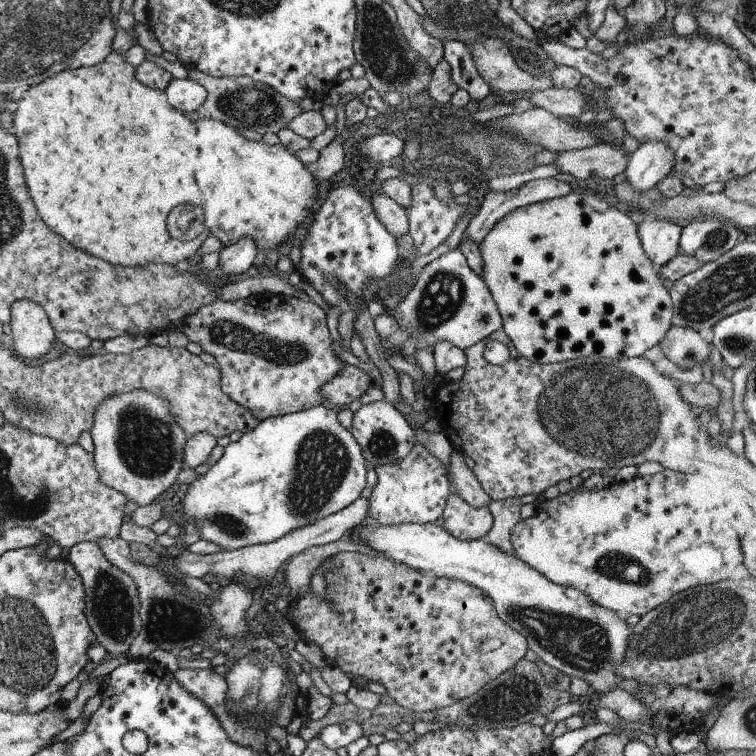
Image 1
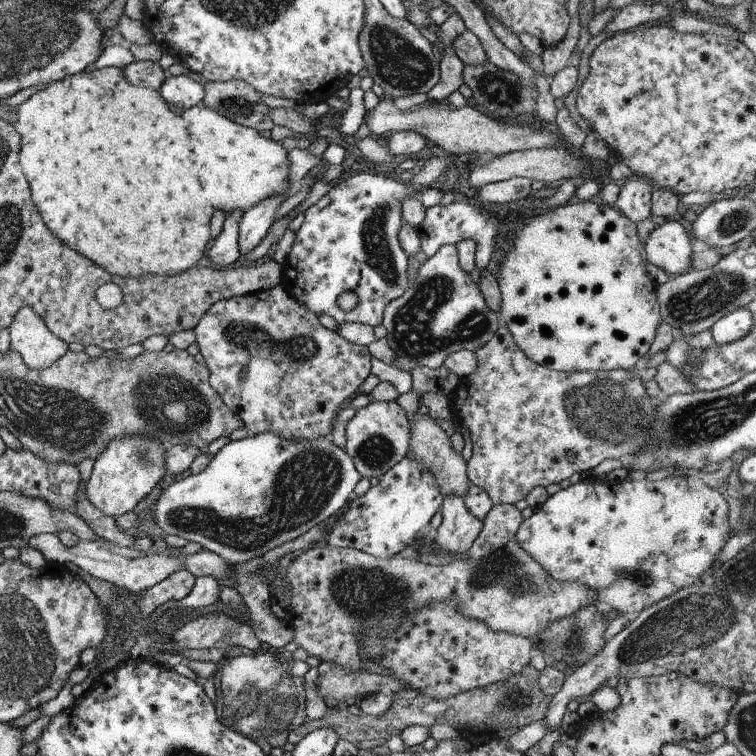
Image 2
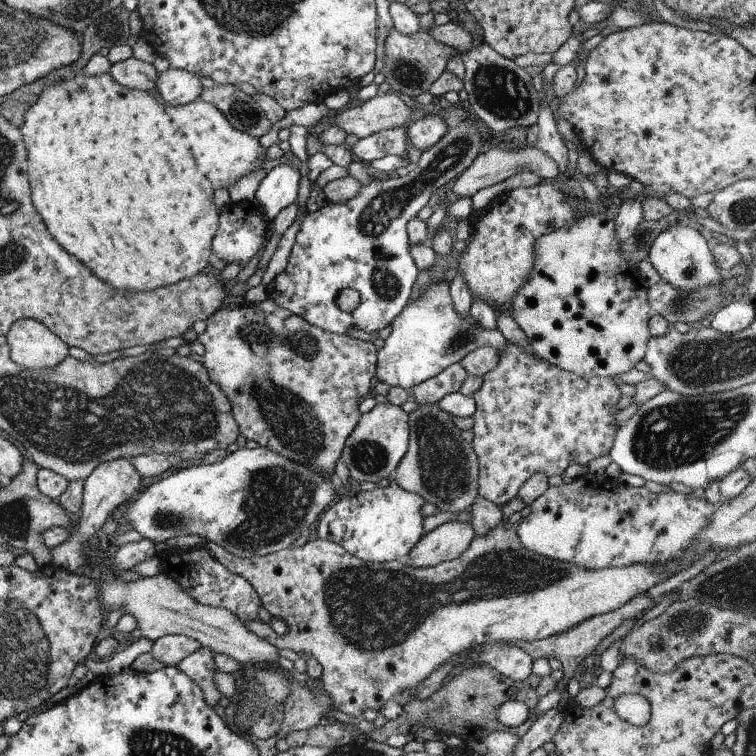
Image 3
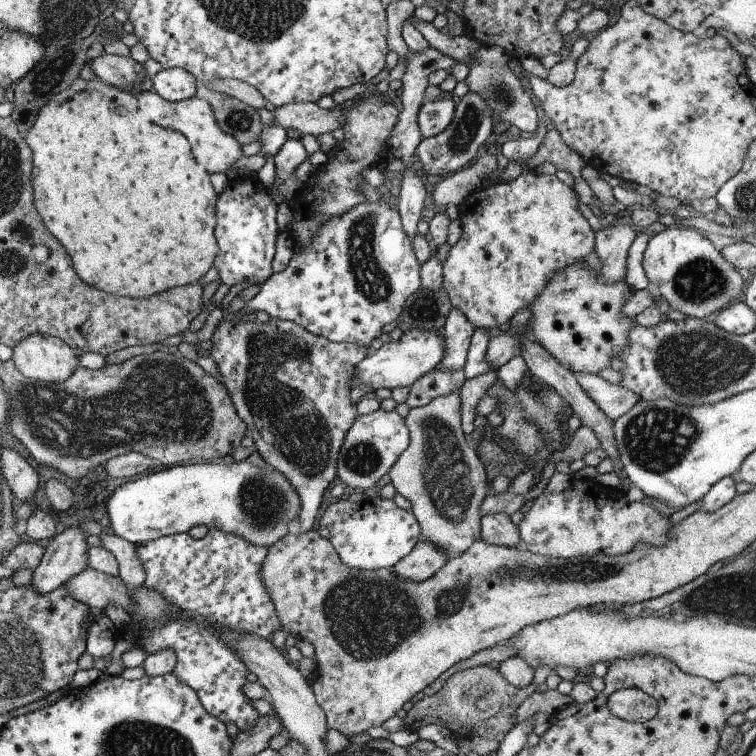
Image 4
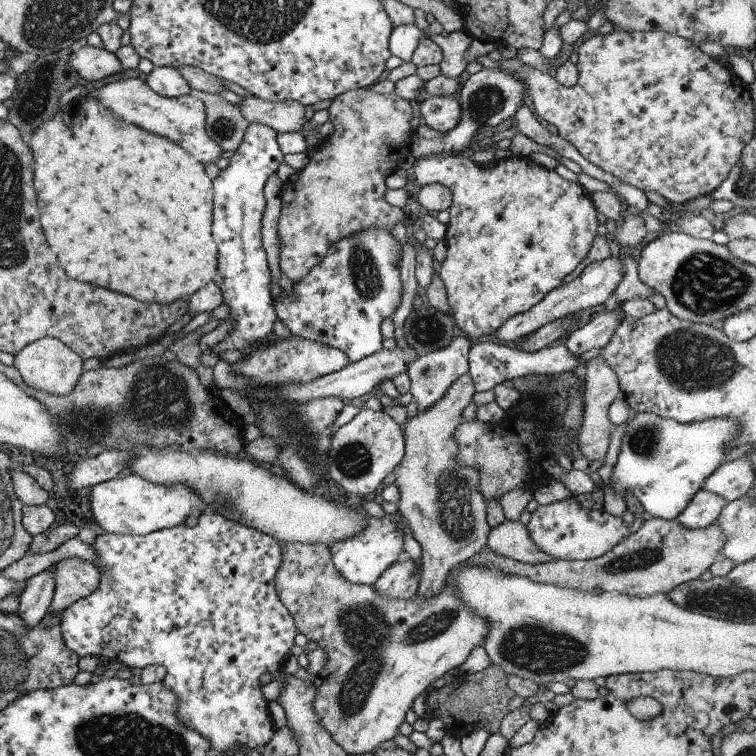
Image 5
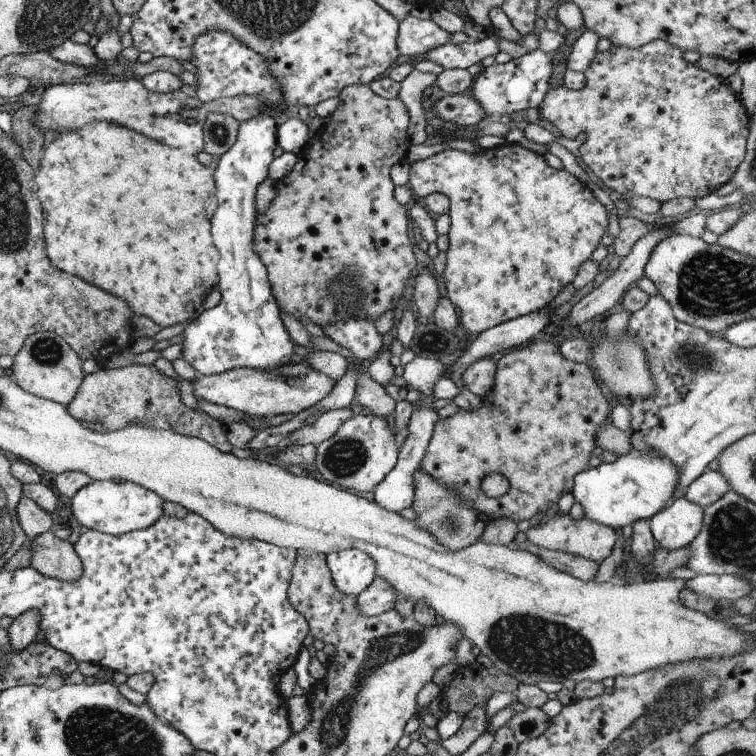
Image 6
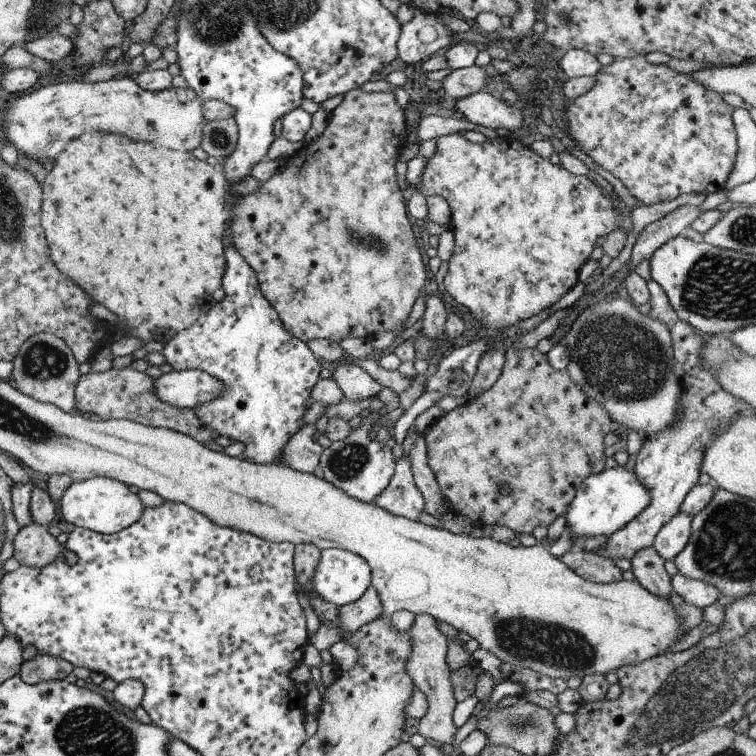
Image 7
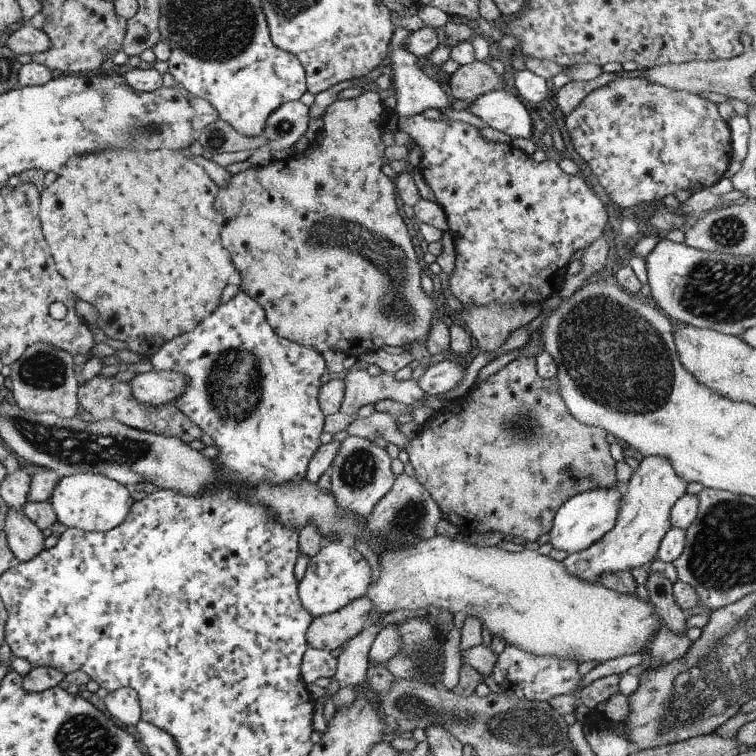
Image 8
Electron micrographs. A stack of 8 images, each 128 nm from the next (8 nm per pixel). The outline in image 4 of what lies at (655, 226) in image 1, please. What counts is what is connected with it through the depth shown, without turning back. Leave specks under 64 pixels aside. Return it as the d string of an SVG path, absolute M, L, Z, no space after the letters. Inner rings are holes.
M670 226L648 238L641 266L650 289L663 298L670 309L689 318L702 319L729 306L743 293L744 282L736 268L721 258L719 250L699 230Z

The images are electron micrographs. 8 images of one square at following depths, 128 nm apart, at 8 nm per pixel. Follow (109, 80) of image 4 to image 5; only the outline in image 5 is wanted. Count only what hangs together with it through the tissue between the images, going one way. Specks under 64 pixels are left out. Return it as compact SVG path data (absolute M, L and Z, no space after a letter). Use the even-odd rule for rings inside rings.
M91 45L74 47L74 51L69 54L69 66L80 78L88 81L103 78L109 81L119 77L123 70L115 54Z

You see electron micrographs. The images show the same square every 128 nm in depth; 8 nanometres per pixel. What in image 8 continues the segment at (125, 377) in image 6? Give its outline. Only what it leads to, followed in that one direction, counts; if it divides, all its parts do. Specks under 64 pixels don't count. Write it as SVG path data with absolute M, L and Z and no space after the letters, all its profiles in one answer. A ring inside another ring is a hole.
M97 374L89 380L78 384L77 400L85 412L89 412L95 420L113 419L129 428L135 430L145 430L161 436L173 436L181 442L191 442L199 439L202 435L201 430L173 404L162 405L143 404L131 396L129 382L121 382L115 379L115 376L101 376Z

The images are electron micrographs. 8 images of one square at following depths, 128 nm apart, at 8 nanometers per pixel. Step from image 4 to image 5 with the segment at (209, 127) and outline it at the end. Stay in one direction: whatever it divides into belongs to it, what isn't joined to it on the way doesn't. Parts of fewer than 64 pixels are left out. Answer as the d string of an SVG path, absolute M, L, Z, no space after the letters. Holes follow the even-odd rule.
M137 77L110 79L101 88L90 89L88 95L93 96L95 100L101 100L101 104L107 110L111 110L115 116L119 116L121 120L135 124L137 128L143 128L149 134L157 134L157 136L163 136L175 142L201 164L214 162L221 155L221 148L205 132L204 106L196 97L190 95L177 98L159 96L147 86L146 82Z

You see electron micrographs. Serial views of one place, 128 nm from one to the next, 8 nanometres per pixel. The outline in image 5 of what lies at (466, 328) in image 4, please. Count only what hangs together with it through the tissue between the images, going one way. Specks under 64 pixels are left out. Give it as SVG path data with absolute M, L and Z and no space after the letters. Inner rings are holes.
M453 336L451 342L445 345L445 348L426 355L419 355L409 364L406 372L410 382L409 392L415 400L415 404L417 404L418 412L433 406L447 392L447 388L456 378L468 372L469 348L470 342L465 336Z

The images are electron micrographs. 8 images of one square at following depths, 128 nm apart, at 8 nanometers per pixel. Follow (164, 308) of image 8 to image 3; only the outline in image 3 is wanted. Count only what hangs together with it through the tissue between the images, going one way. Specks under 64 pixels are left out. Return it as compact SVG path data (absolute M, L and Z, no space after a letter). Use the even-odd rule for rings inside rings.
M80 73L44 88L33 104L23 112L23 122L19 129L27 155L26 172L34 209L57 244L82 262L93 276L97 276L99 280L117 290L141 292L169 286L179 280L195 276L207 266L208 261L212 261L211 240L217 230L218 210L213 205L211 184L205 180L205 176L201 176L201 171L195 164L190 140L184 137L176 126L175 128L171 126L164 106L145 90L125 88L117 84L109 73L101 73L99 76L85 76Z

